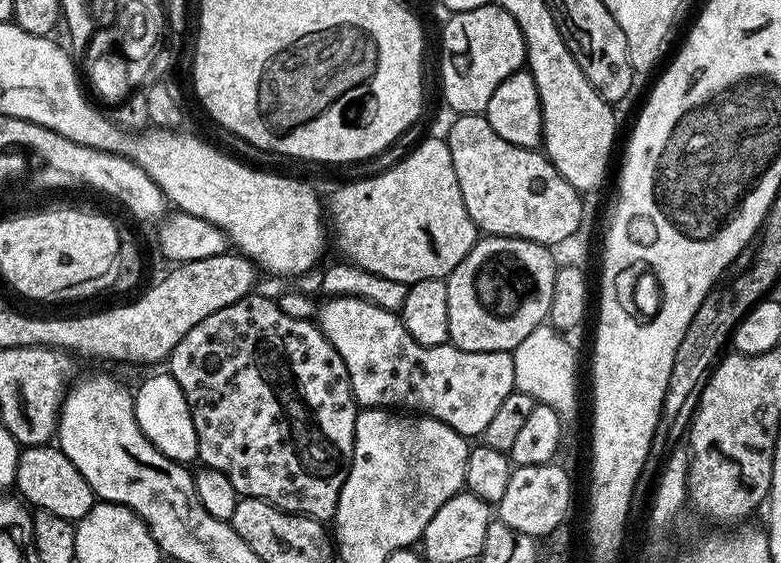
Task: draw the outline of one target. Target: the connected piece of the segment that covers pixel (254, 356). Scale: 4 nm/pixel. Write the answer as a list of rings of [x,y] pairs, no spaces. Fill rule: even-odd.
[[[256,295],[244,296],[238,302],[210,314],[210,318],[198,322],[198,326],[194,326],[194,330],[190,330],[190,334],[186,334],[178,346],[174,346],[172,355],[166,361],[166,368],[178,382],[182,394],[186,394],[190,418],[194,418],[194,430],[198,434],[198,460],[203,467],[226,474],[226,478],[230,478],[230,486],[234,486],[241,497],[253,496],[270,502],[283,512],[295,512],[298,516],[309,516],[311,520],[328,522],[336,515],[338,494],[342,494],[342,486],[346,482],[354,454],[354,426],[358,405],[350,386],[350,374],[346,370],[346,362],[342,362],[342,354],[330,346],[330,342],[311,319],[294,318],[283,312],[275,299],[267,300],[264,296]]]

